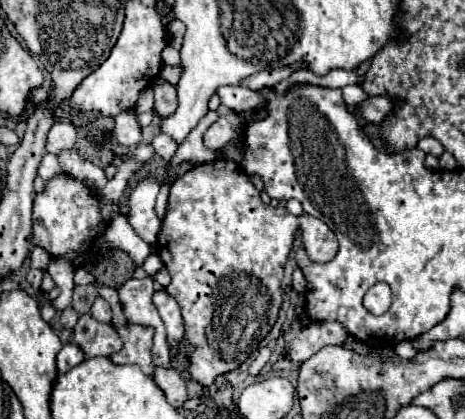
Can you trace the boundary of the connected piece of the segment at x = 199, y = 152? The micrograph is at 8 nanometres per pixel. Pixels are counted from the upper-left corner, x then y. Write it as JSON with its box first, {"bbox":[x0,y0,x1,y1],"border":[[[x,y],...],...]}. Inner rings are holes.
{"bbox":[170,111,218,165],"border":[[[210,111],[206,113],[206,117],[202,117],[202,121],[188,133],[186,137],[186,145],[182,143],[176,151],[176,157],[170,161],[172,165],[178,165],[182,161],[196,161],[196,163],[206,163],[206,161],[214,161],[216,159],[216,153],[212,149],[206,149],[202,145],[202,135],[204,131],[218,119],[216,111]]]}

